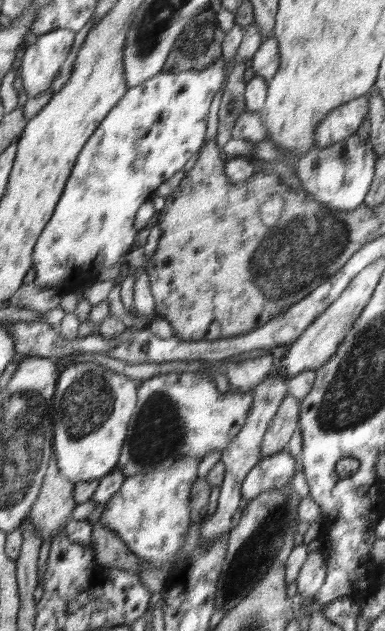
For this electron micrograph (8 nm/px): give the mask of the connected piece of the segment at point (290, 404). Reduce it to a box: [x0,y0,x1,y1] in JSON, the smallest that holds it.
[260,394,299,458]

